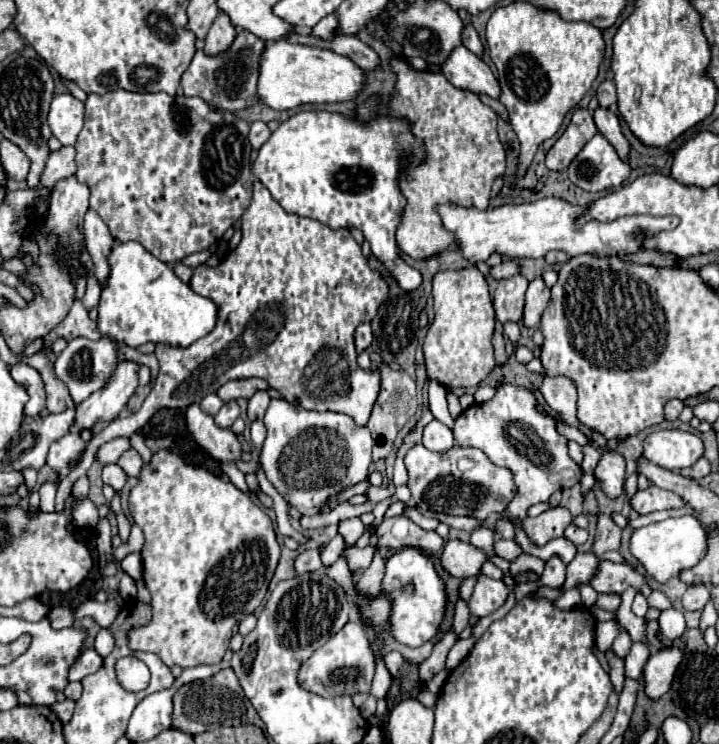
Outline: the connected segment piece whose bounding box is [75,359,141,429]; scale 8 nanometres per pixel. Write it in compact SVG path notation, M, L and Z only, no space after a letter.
M123 359L119 361L115 373L111 375L111 381L95 391L89 399L77 405L77 417L75 417L75 427L79 429L89 429L97 421L111 421L119 415L119 411L125 407L133 391L137 389L137 373L141 369L141 363Z

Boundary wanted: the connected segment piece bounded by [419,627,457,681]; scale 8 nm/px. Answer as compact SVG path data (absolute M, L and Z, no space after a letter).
M451 627L451 629L435 643L435 649L433 649L431 657L425 659L425 661L419 665L419 677L421 677L421 681L429 681L435 673L439 673L439 671L445 667L447 653L449 653L449 649L455 645L455 641L457 641L457 635L455 635L455 629Z

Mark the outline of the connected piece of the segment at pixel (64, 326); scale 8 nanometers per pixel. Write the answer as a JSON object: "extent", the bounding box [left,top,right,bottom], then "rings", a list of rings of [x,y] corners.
{"extent":[45,301,99,343],"rings":[[[75,301],[69,315],[57,325],[57,329],[53,329],[47,337],[45,337],[45,343],[53,343],[57,337],[65,337],[67,341],[75,339],[75,337],[87,337],[87,339],[99,339],[99,331],[97,331],[97,325],[95,321],[89,319],[87,315],[87,309],[83,307],[81,301]]]}

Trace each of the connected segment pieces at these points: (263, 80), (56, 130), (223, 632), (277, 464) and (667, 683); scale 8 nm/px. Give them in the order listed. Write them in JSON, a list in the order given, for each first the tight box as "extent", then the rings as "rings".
[{"extent":[259,41,363,109],"rings":[[[287,41],[267,43],[259,63],[259,99],[271,109],[295,109],[305,103],[333,103],[353,99],[363,85],[361,69],[347,57],[329,49],[293,45]]]},{"extent":[49,93,85,145],"rings":[[[69,93],[55,95],[49,111],[49,127],[61,145],[75,145],[75,139],[83,127],[85,105]]]},{"extent":[129,451,279,667],"rings":[[[159,451],[159,453],[153,455],[149,465],[143,465],[139,485],[133,487],[131,493],[129,493],[129,511],[131,511],[133,521],[145,533],[145,545],[141,549],[141,555],[143,555],[143,581],[145,581],[147,589],[151,591],[151,601],[153,601],[153,619],[147,625],[129,631],[129,649],[133,649],[133,651],[151,651],[151,653],[159,655],[161,661],[167,667],[173,667],[173,665],[197,667],[197,665],[221,663],[221,659],[223,659],[223,655],[225,655],[225,651],[229,647],[229,639],[237,633],[239,619],[243,615],[247,615],[247,613],[253,613],[261,605],[261,601],[263,601],[263,597],[267,593],[269,579],[273,577],[273,571],[275,571],[277,561],[279,561],[279,543],[277,543],[277,537],[275,537],[269,515],[257,503],[253,503],[243,491],[239,491],[231,481],[223,481],[223,479],[211,475],[205,469],[191,467],[179,455],[175,455],[171,451]]]},{"extent":[259,399,373,517],"rings":[[[271,399],[271,405],[265,413],[263,423],[267,429],[267,439],[263,443],[259,461],[265,469],[265,475],[271,481],[271,485],[279,491],[279,495],[289,505],[299,509],[301,515],[309,515],[309,517],[319,515],[323,511],[323,507],[329,503],[329,499],[337,497],[341,491],[367,479],[369,465],[373,463],[371,431],[367,427],[355,425],[355,421],[351,421],[351,417],[347,417],[343,413],[333,413],[333,411],[325,411],[325,413],[307,411],[301,405],[289,403],[285,399]]]},{"extent":[645,647,683,699],"rings":[[[679,647],[661,649],[653,653],[645,665],[645,693],[651,699],[659,699],[671,689],[675,671],[683,661],[683,651]]]}]

